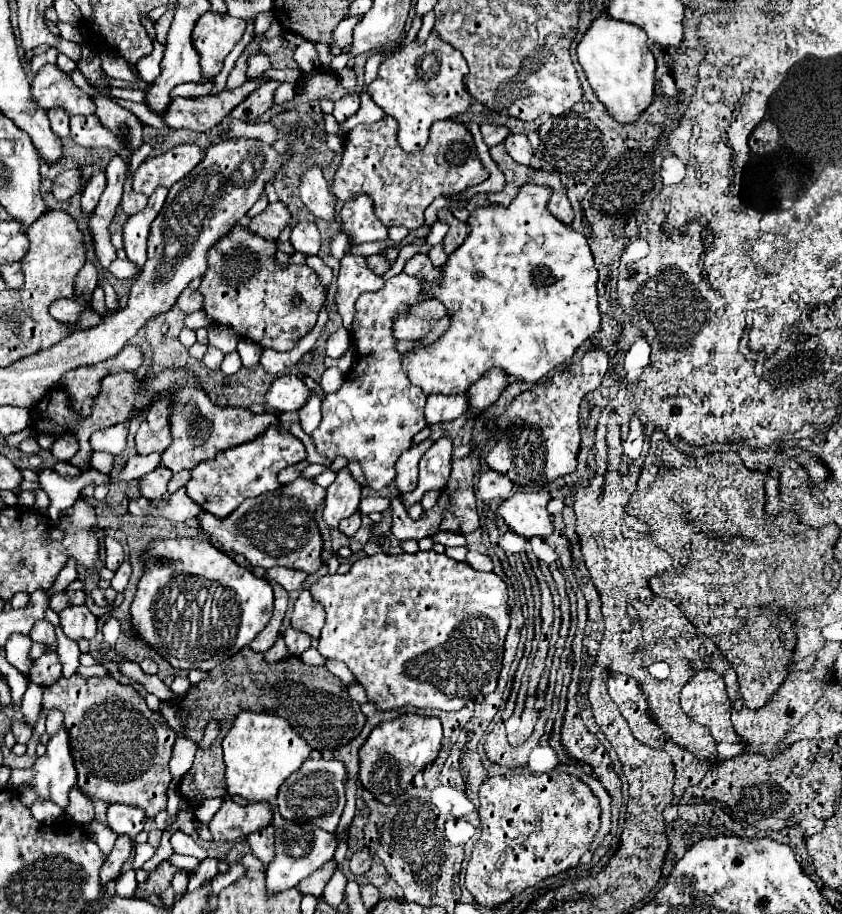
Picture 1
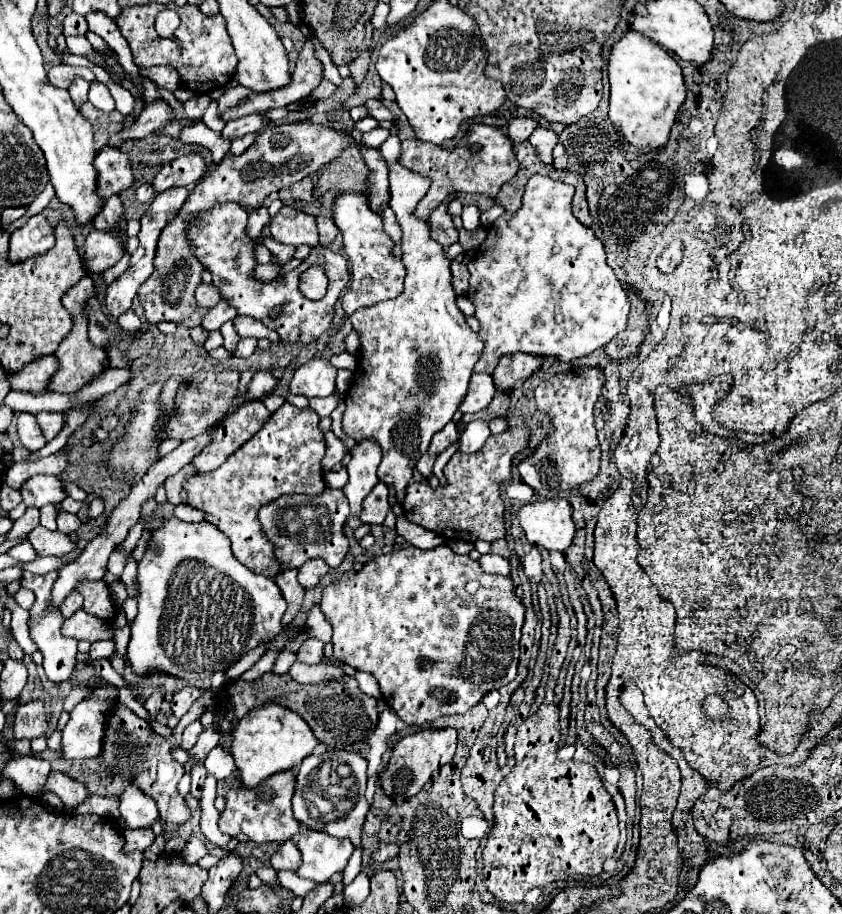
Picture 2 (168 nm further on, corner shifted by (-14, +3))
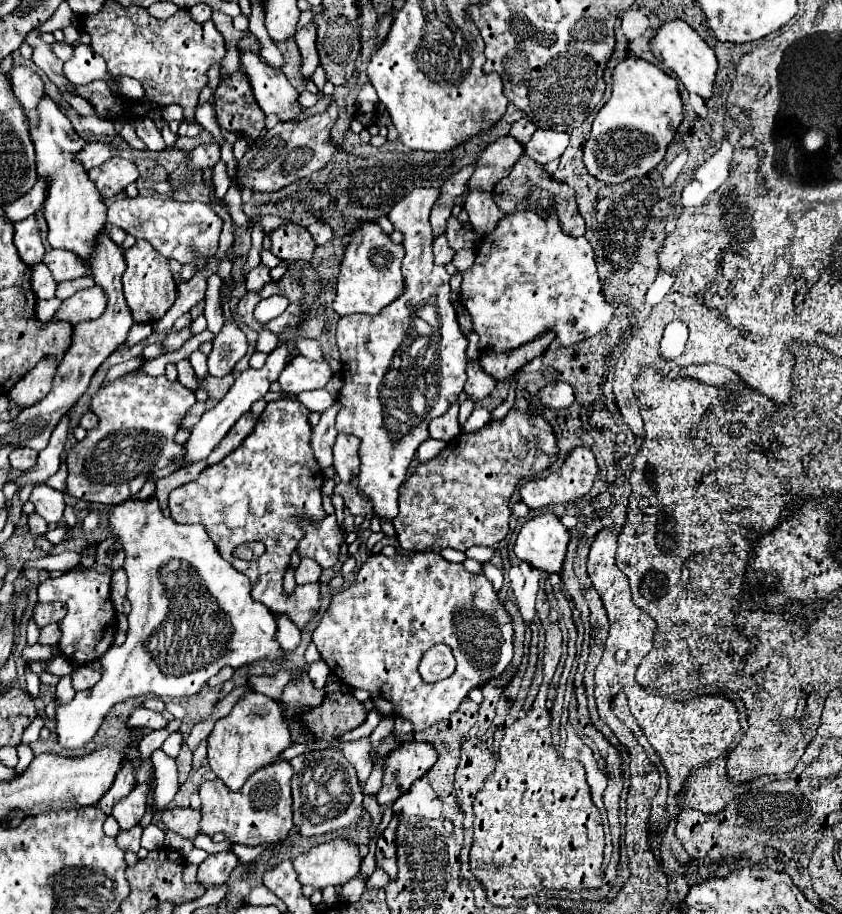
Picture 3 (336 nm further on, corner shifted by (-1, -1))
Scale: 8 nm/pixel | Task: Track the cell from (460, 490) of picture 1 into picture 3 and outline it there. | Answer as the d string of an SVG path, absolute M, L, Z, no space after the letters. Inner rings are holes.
M511 409L507 413L505 419L501 421L493 421L493 423L487 423L485 427L481 427L477 433L473 435L461 435L461 437L455 437L435 459L431 459L429 463L425 465L419 465L415 469L415 473L401 485L399 489L399 515L395 517L393 521L393 527L395 527L395 533L397 533L397 539L399 539L399 545L407 551L427 551L427 549L443 549L443 547L451 547L451 549L459 549L459 551L467 551L469 547L473 545L485 545L485 547L493 547L497 545L501 539L505 539L507 531L509 531L509 497L511 493L515 491L517 483L523 479L523 477L531 477L531 475L537 475L539 471L547 469L555 459L557 459L557 445L555 445L555 435L553 435L553 429L551 425L543 419L543 417L529 417L521 411L515 411Z

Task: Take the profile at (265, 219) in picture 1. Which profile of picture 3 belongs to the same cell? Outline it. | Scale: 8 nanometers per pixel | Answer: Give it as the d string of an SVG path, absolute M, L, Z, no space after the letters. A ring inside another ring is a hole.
M295 223L281 225L271 233L271 253L285 261L309 261L315 251L315 241L311 233Z

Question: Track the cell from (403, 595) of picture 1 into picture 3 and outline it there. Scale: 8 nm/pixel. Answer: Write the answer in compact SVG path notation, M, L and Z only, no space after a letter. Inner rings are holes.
M431 551L395 557L377 553L369 555L349 589L331 597L329 609L321 615L313 631L313 643L339 681L369 691L375 709L383 717L403 717L413 723L413 731L423 731L451 717L471 689L483 687L507 669L513 657L513 625L487 577L465 571L461 563L449 563ZM437 643L445 643L453 649L457 669L443 681L423 683L417 671L419 661L423 653Z

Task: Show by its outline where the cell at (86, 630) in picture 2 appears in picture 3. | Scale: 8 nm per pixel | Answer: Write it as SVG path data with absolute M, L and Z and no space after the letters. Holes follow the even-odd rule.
M51 623L51 625L47 625L47 627L41 629L39 643L41 645L59 645L59 637L61 637L59 623Z

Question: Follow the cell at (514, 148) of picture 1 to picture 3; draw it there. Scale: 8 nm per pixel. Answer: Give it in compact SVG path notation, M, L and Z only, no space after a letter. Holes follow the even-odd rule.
M537 129L531 137L531 141L527 145L523 145L525 147L523 155L531 157L539 165L547 165L547 163L559 159L559 155L565 151L567 145L569 145L567 133L555 133L551 129Z

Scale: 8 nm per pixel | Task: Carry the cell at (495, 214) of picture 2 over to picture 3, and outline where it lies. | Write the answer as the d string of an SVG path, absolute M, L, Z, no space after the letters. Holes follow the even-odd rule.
M501 137L479 151L475 159L475 173L471 175L467 187L479 191L493 191L495 183L509 175L515 161L523 155L523 145L513 137Z

